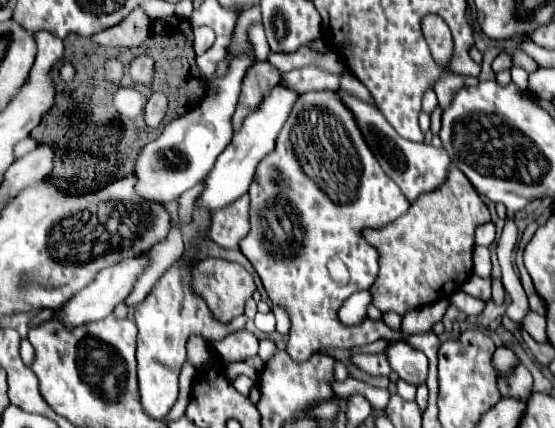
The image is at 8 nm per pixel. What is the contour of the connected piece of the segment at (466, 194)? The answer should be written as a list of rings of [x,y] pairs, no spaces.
[[[456,166],[450,170],[452,172],[448,174],[448,180],[442,188],[420,196],[416,202],[412,202],[410,210],[404,216],[400,216],[398,220],[390,222],[388,226],[384,226],[380,230],[372,230],[372,234],[368,238],[368,242],[374,248],[378,248],[378,252],[380,252],[380,274],[376,278],[376,284],[370,288],[370,292],[374,296],[372,304],[382,314],[392,310],[392,312],[398,312],[402,316],[408,310],[416,310],[420,306],[448,298],[472,274],[474,230],[480,222],[490,220],[490,212],[488,212],[488,206],[482,202],[480,194],[466,180],[464,172],[460,172]]]

